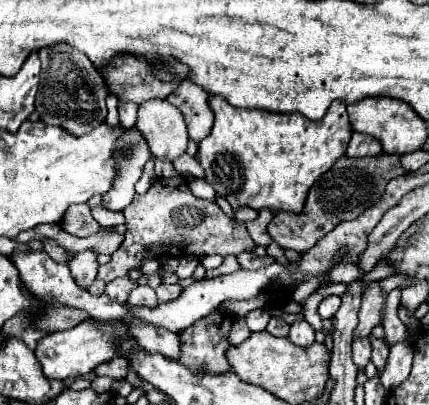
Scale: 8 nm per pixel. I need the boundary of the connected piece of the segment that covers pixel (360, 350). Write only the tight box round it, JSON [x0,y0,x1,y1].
[353,338,371,370]

